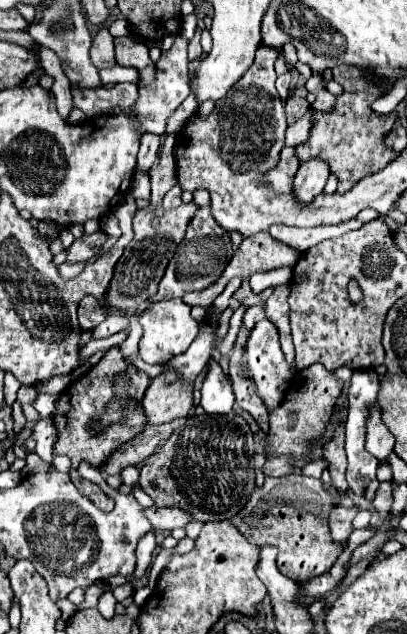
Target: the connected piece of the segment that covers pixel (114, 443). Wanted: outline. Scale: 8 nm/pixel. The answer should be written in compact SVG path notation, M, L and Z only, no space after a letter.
M112 348L94 368L90 368L88 374L78 378L60 394L58 412L54 416L54 424L58 428L54 452L66 454L72 460L70 476L74 476L76 482L76 468L82 460L100 468L112 452L120 450L120 446L146 430L148 422L142 410L142 398L148 386L150 376L128 364L118 348Z

